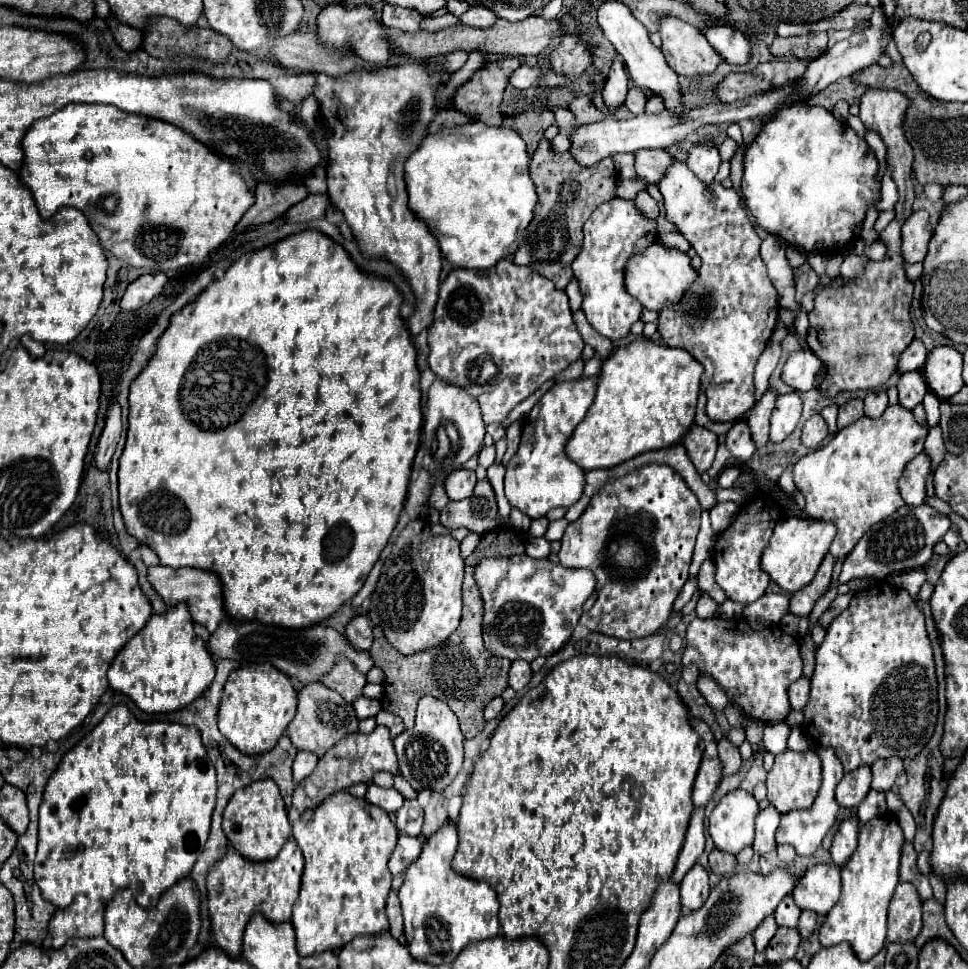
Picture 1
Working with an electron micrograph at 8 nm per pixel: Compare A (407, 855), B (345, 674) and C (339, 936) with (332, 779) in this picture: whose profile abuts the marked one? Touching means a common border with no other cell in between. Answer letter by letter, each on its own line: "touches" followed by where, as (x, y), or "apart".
A: apart
B: apart
C: touches (323, 801)

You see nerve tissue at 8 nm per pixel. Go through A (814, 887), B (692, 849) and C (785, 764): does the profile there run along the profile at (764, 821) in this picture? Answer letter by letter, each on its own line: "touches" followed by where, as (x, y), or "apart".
A: apart
B: apart
C: touches (775, 808)

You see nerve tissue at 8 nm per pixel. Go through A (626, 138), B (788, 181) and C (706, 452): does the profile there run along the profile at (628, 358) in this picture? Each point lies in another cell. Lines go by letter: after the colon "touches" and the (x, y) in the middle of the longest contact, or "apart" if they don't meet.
A: apart
B: apart
C: touches (685, 432)

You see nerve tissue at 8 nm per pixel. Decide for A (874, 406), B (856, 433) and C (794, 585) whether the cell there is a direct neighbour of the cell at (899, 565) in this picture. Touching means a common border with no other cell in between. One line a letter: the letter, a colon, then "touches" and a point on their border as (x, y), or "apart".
A: apart
B: touches (873, 525)
C: apart

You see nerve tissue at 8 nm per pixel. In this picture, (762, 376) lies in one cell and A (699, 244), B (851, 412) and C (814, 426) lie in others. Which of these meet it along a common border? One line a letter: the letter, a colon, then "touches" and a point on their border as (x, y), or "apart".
A: touches (754, 370)
B: apart
C: apart

